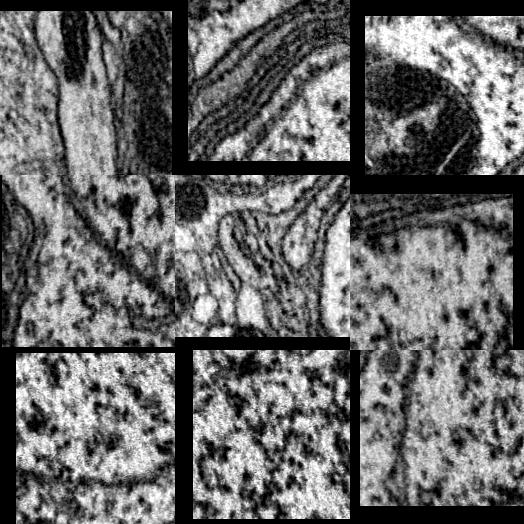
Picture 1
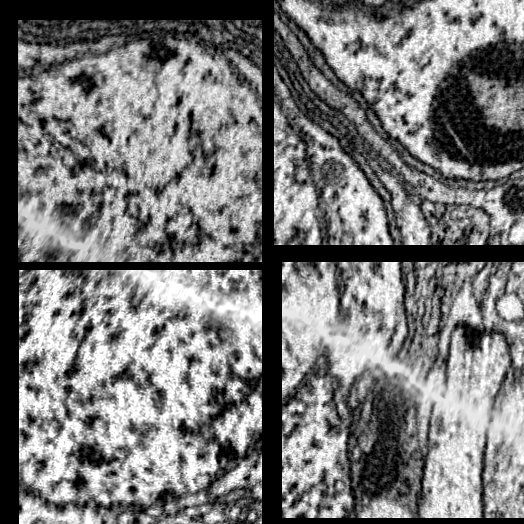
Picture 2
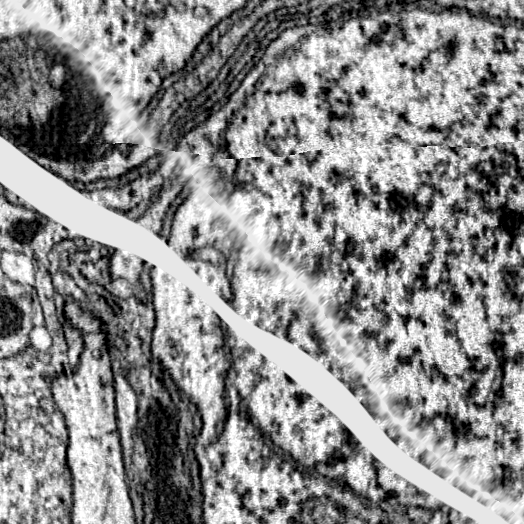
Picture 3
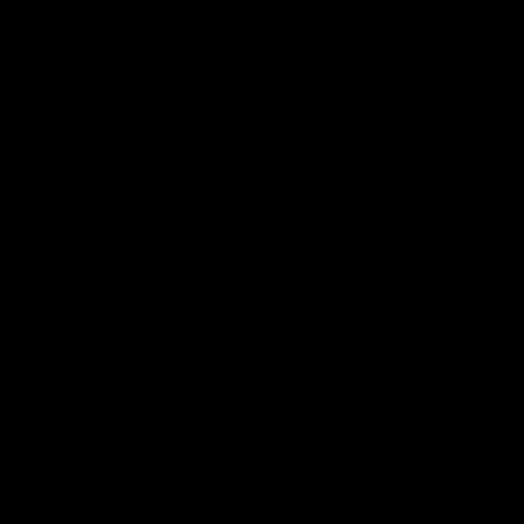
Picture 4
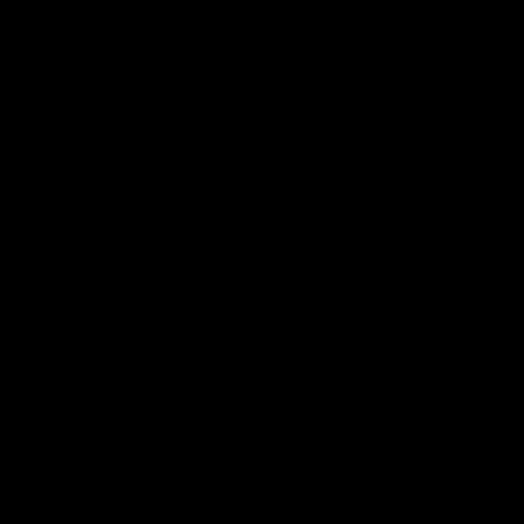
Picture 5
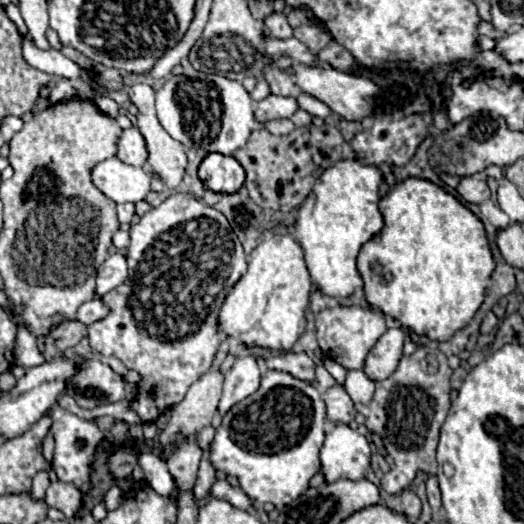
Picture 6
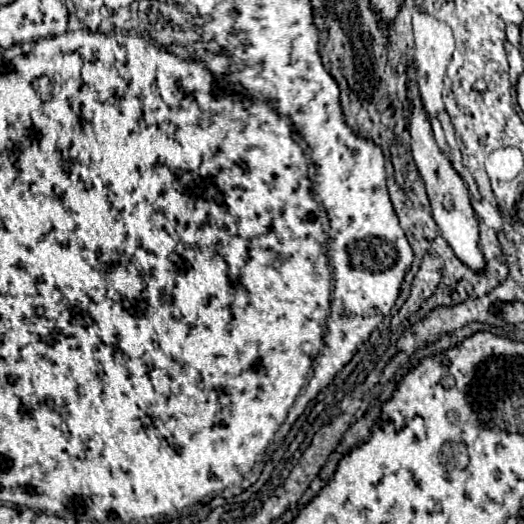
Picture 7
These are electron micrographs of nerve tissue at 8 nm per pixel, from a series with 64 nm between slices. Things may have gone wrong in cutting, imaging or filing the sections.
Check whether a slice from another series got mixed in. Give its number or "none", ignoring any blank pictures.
6

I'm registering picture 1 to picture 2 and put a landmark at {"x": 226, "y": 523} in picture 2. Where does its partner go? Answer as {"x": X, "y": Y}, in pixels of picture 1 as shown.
{"x": 149, "y": 341}

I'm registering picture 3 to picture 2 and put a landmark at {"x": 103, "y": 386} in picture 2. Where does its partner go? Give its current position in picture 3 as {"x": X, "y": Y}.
{"x": 436, "y": 368}

